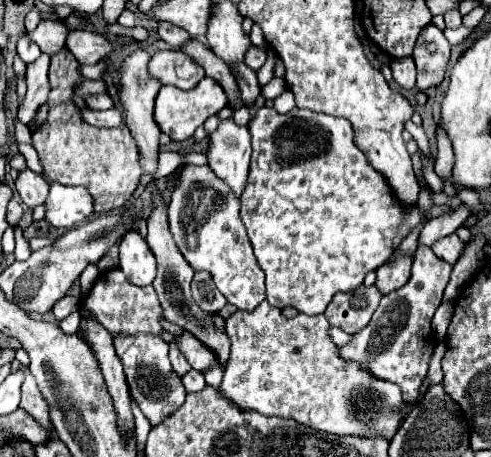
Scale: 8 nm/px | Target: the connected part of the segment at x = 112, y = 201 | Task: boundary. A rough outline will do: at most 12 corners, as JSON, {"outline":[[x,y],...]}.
{"outline":[[50,61],[48,117],[32,135],[46,175],[122,207],[142,167],[125,124],[92,127],[72,95],[80,63]]}

